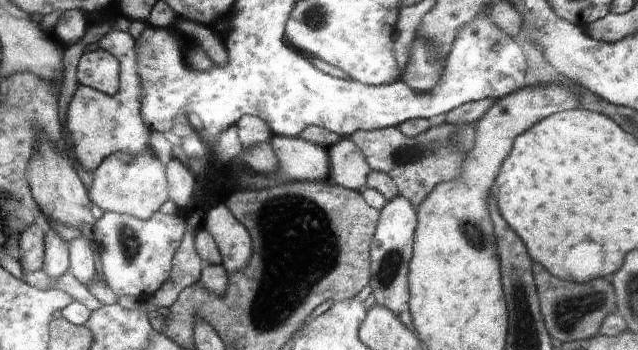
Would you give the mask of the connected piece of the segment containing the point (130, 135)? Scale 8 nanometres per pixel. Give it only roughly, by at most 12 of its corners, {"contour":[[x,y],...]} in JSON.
{"contour":[[136,39],[95,45],[118,60],[110,95],[79,85],[66,113],[78,159],[95,170],[144,150]]}

